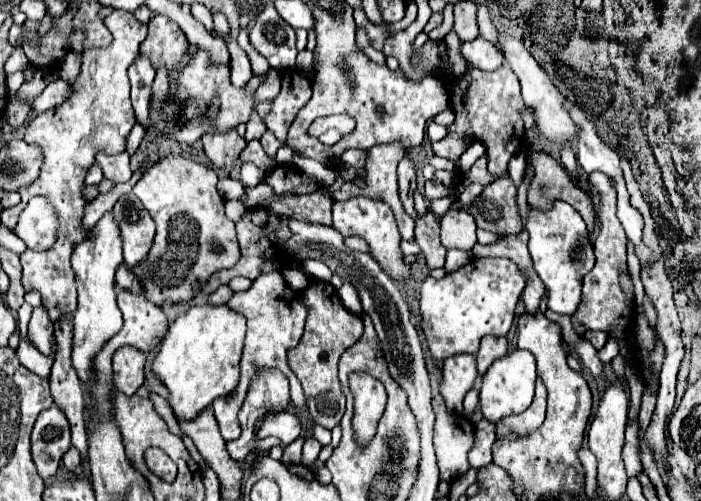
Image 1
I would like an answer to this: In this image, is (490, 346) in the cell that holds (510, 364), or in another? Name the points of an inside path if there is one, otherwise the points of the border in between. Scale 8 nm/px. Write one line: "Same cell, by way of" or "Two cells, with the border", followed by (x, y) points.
Two cells, with the border (482, 376), (485, 375), (487, 369), (489, 369), (489, 367), (496, 360), (499, 360), (501, 357), (504, 357), (506, 354), (508, 354)

